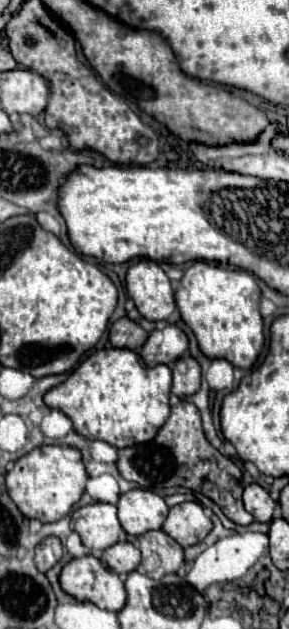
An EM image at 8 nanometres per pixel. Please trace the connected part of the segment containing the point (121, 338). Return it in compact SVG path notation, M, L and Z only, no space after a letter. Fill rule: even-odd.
M128 317L118 319L110 327L110 343L114 347L126 347L132 351L140 351L140 347L146 343L146 339L148 339L148 333L138 323L130 321Z

